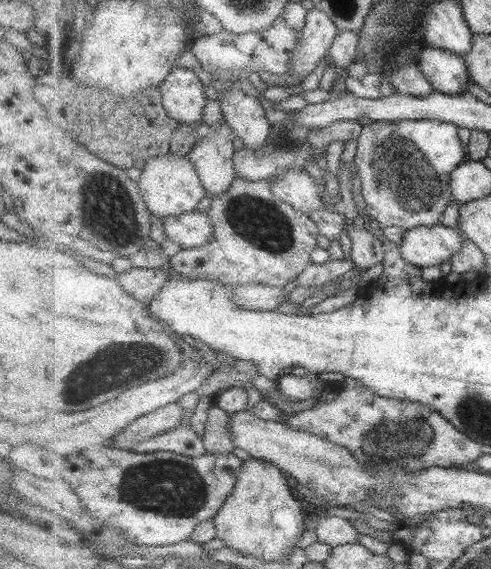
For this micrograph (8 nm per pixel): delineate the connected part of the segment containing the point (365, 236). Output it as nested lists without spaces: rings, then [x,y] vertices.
[[[348,222],[345,232],[352,241],[351,259],[362,269],[373,268],[385,260],[385,249],[381,239],[374,237],[369,229],[355,229]]]

